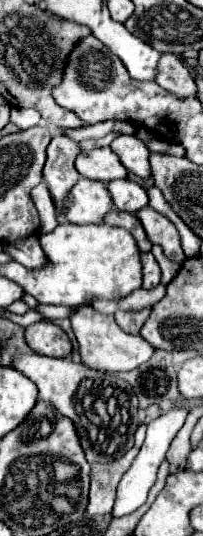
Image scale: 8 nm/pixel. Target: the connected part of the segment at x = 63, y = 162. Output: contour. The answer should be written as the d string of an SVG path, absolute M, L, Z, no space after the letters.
M58 133L52 137L48 151L46 151L46 165L44 165L44 181L50 187L50 193L56 201L58 213L62 215L62 205L72 189L78 183L80 175L74 169L74 159L80 153L78 143L68 139L66 135Z

